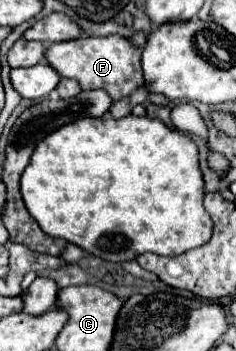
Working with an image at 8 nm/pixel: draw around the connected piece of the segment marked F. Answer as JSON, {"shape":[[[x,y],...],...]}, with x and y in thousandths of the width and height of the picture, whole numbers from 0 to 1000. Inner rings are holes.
{"shape":[[[508,100],[458,105],[331,105],[271,123],[220,123],[186,162],[203,185],[254,214],[288,225],[322,225],[347,254],[441,254],[475,282],[517,282],[559,265],[568,248],[602,242],[602,197],[593,197],[602,140],[576,140],[542,111]]]}

